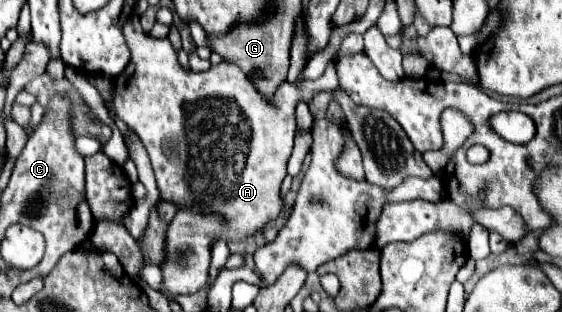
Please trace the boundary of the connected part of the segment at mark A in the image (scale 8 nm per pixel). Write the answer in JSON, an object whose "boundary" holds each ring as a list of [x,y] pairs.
{"boundary":[[[137,17],[123,25],[123,37],[131,49],[131,61],[127,69],[113,79],[113,111],[145,145],[161,197],[181,207],[167,231],[167,261],[161,265],[165,287],[175,295],[197,293],[209,283],[209,245],[215,237],[239,241],[245,235],[259,231],[281,212],[284,202],[279,193],[294,146],[295,109],[301,101],[309,105],[317,93],[335,91],[339,87],[335,67],[331,63],[317,81],[297,79],[297,83],[283,83],[277,89],[273,103],[267,103],[255,85],[251,85],[233,64],[223,61],[200,73],[185,71],[179,65],[177,51],[171,47],[169,39],[147,37],[137,23]]]}

